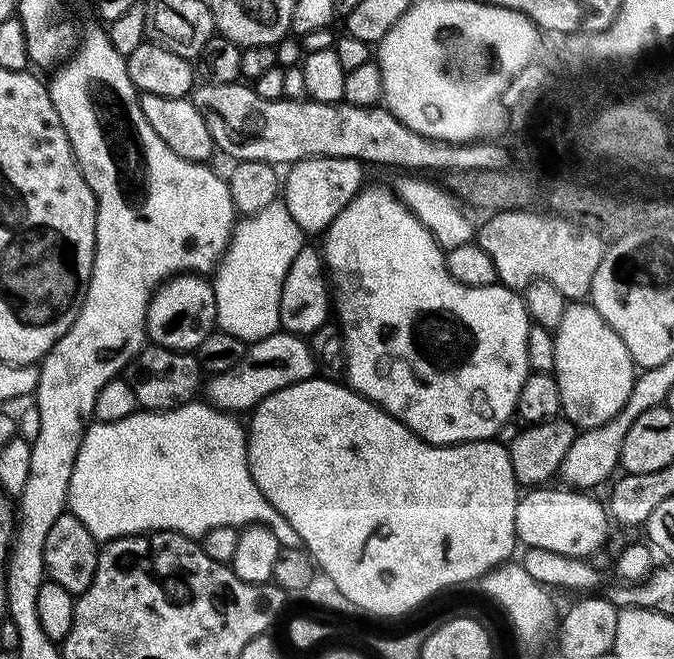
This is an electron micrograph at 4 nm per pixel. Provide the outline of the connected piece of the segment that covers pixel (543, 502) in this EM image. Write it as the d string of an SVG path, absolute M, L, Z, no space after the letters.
M536 486L531 490L525 491L528 492L519 497L516 501L516 535L518 537L519 543L521 545L527 546L529 548L541 548L542 550L554 550L554 554L566 554L567 556L579 556L581 558L591 557L591 552L596 552L600 547L603 546L604 543L608 540L608 520L610 524L610 516L606 511L605 505L603 503L600 504L595 500L595 495L585 494L580 490L563 490L564 492L559 492L558 489L552 488L553 486Z

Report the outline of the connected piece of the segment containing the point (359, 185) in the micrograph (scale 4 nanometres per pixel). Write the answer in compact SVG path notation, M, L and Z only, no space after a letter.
M312 156L310 159L296 161L287 169L288 174L285 173L282 184L282 202L287 213L305 235L321 235L363 188L364 171L361 161L348 156Z

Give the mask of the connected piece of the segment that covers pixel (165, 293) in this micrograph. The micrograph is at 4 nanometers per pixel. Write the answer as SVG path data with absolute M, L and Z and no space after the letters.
M181 274L178 276L172 277L171 280L164 281L163 284L157 288L156 293L152 296L152 301L148 307L148 327L146 329L146 336L153 345L160 345L163 348L169 348L170 351L176 352L186 352L191 353L197 346L202 342L202 338L206 338L206 334L210 334L216 327L216 295L212 289L213 281L211 279L205 278L200 274Z

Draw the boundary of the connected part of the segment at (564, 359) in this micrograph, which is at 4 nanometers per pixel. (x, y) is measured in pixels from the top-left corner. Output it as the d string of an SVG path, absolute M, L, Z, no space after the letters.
M572 302L562 314L562 322L554 330L556 337L556 366L554 375L560 391L563 415L577 429L602 426L630 398L632 381L638 372L630 354L614 334L614 330L588 302Z

